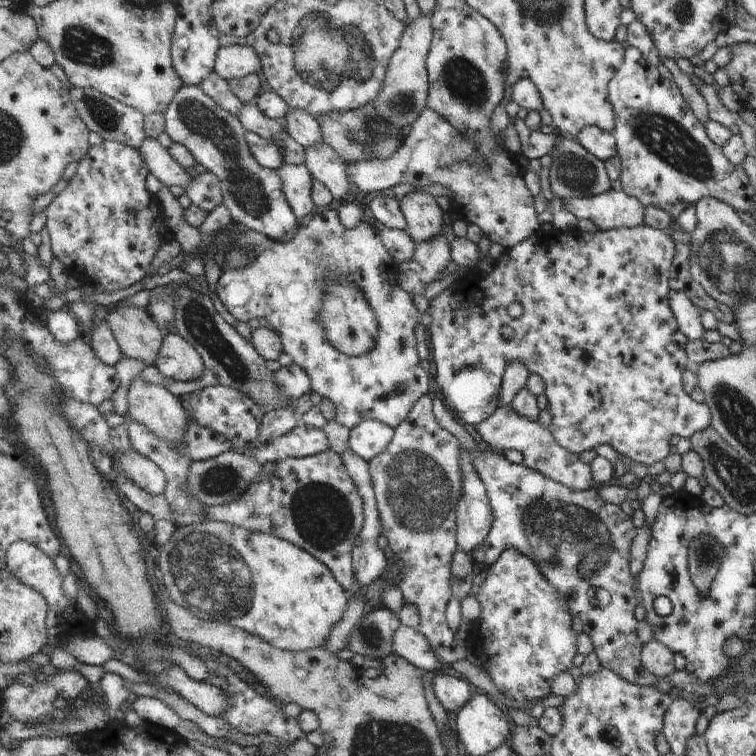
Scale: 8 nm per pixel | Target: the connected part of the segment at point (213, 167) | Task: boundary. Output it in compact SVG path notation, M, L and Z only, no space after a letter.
M199 85L185 87L177 94L165 114L165 122L171 140L184 145L207 173L219 178L224 190L224 206L233 222L261 232L272 240L283 240L302 224L289 205L285 184L277 170L264 168L249 150L247 130L240 119L220 108Z

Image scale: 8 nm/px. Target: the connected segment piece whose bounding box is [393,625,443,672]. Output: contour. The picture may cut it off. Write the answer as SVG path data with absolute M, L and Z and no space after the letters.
M401 626L393 638L393 650L413 666L428 672L437 672L443 662L439 660L433 644L419 630Z

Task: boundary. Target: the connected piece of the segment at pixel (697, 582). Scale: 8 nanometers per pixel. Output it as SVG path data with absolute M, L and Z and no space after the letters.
M699 534L687 546L688 576L699 598L709 597L708 586L713 580L725 546L715 535Z

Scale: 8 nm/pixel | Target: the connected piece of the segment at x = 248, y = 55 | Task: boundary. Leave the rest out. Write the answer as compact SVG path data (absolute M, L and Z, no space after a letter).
M234 45L220 49L214 72L229 81L257 74L262 66L260 55L250 45Z

